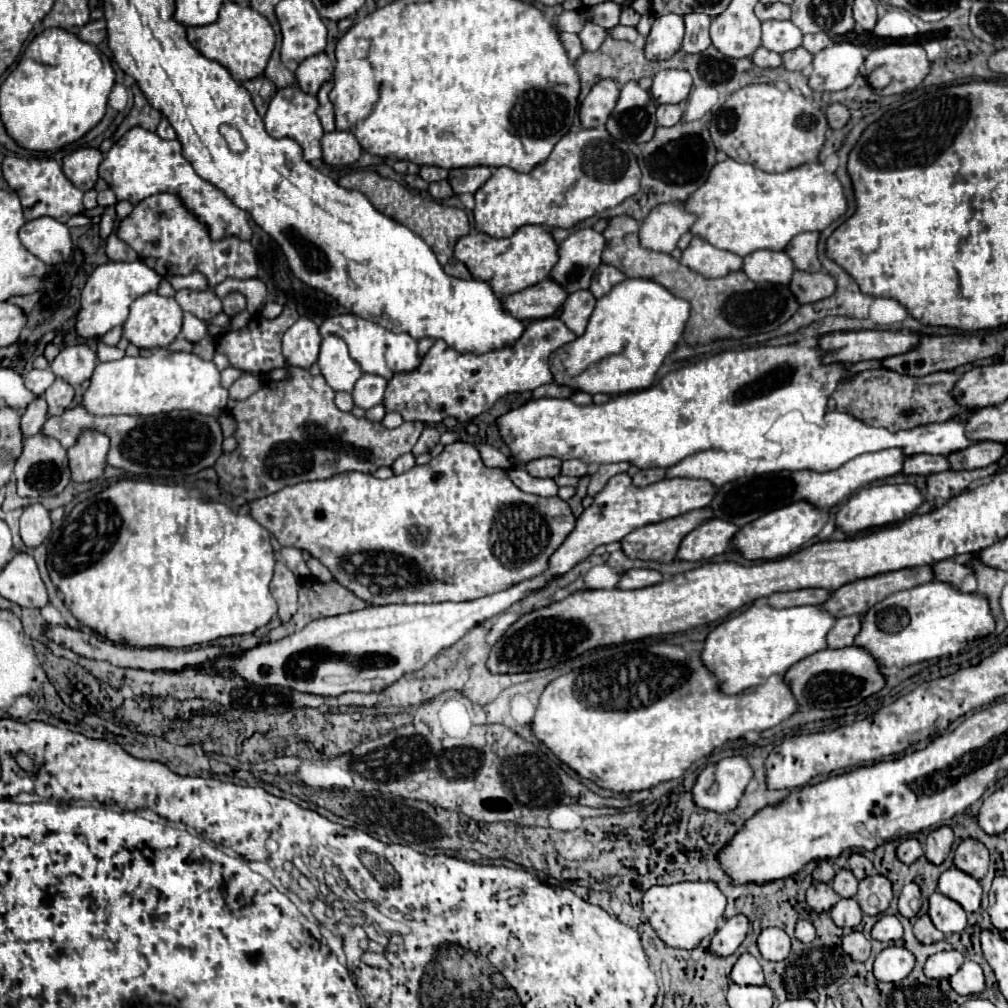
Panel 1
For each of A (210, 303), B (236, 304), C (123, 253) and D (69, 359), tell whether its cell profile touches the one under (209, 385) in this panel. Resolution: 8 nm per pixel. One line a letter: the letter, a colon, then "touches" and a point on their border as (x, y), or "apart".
A: apart
B: apart
C: apart
D: touches (94, 370)

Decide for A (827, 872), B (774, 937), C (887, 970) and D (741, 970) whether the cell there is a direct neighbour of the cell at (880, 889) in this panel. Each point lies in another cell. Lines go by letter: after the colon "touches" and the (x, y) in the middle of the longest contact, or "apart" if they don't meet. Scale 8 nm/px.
A: apart
B: apart
C: apart
D: apart

